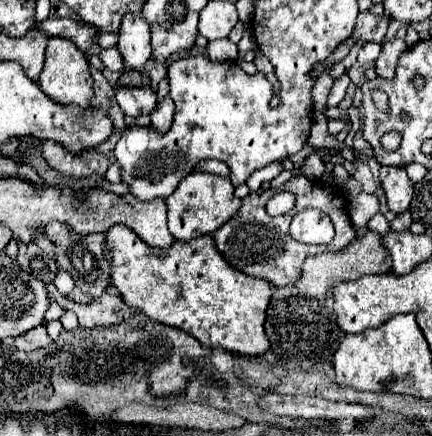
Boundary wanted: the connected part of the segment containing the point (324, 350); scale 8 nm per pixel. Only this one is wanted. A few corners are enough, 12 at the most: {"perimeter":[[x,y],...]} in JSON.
{"perimeter":[[382,236],[306,258],[302,278],[274,288],[272,354],[330,364],[342,330],[334,284],[392,272]]}

